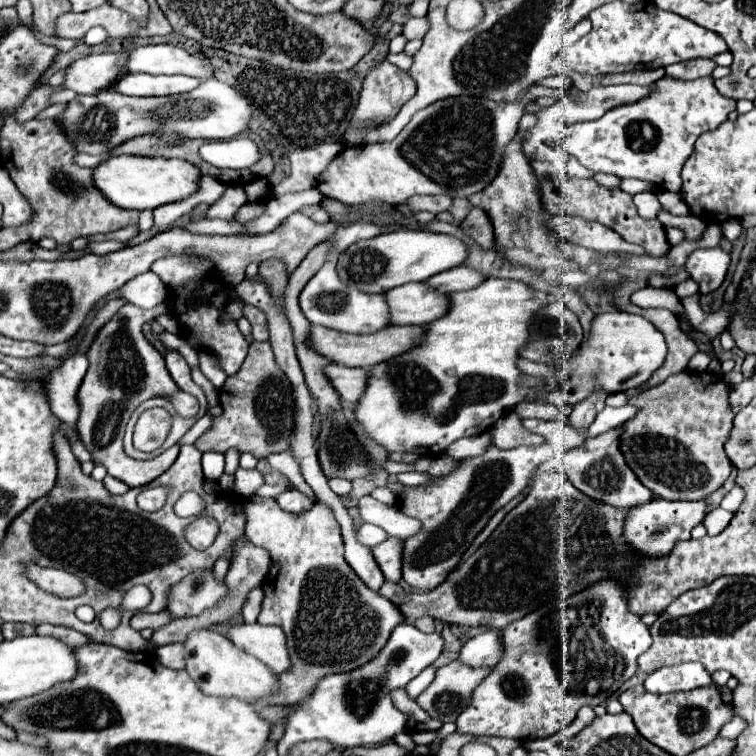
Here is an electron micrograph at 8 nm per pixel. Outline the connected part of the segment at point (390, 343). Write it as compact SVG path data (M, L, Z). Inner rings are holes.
M311 326L309 346L323 358L329 358L329 362L335 362L341 366L369 368L369 366L375 366L377 362L385 362L397 354L403 354L419 340L421 334L423 334L421 326L387 326L373 334L345 334L325 326Z

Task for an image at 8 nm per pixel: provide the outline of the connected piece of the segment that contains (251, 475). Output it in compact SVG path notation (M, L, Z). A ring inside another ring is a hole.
M237 470L235 472L235 486L233 486L233 494L245 498L255 494L255 490L263 484L263 474L259 470Z

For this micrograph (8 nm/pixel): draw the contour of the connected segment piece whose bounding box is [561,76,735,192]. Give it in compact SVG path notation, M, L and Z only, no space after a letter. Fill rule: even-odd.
M667 76L657 80L657 90L645 102L617 106L617 110L593 120L591 134L563 134L561 148L593 172L647 180L663 190L679 192L679 172L693 152L695 138L725 122L731 110L735 110L735 100L721 96L711 76L689 82Z

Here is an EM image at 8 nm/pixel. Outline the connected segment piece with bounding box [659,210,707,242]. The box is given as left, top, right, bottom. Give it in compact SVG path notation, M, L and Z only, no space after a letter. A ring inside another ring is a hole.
M661 210L659 212L659 220L663 220L663 226L667 226L667 228L673 226L673 228L683 230L687 242L701 240L701 236L707 230L707 224L703 220L699 220L699 218L695 218L695 216L683 216L683 218L679 218L679 216L673 216L673 214Z

